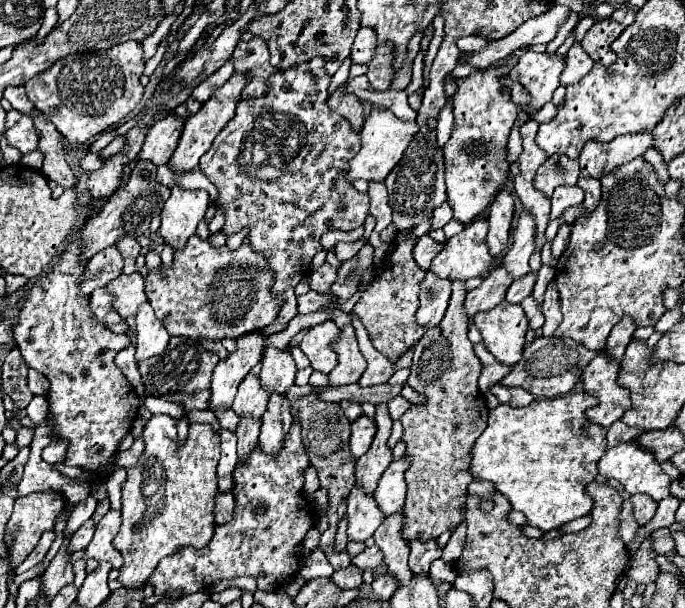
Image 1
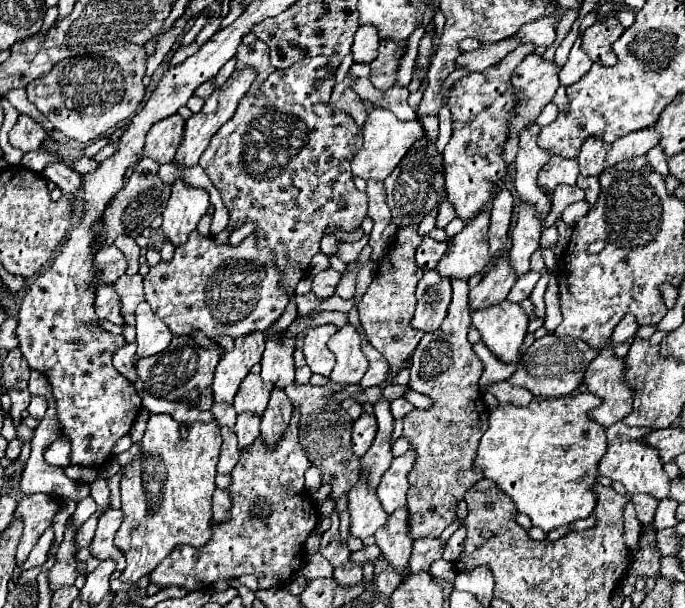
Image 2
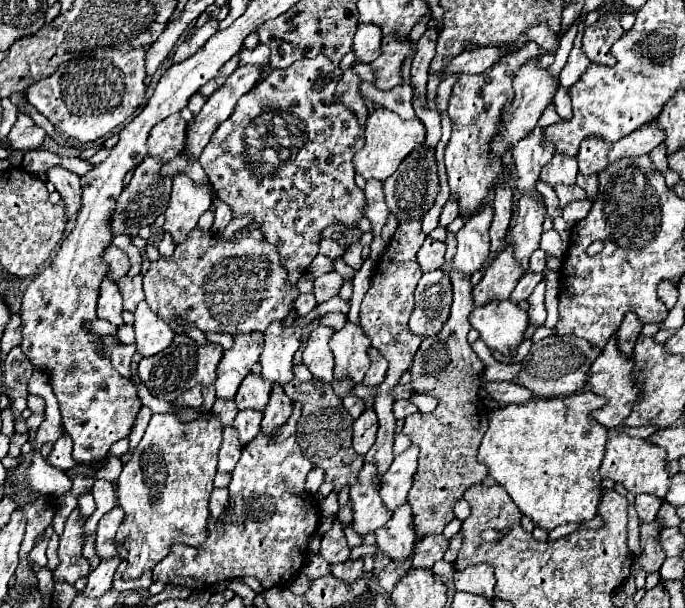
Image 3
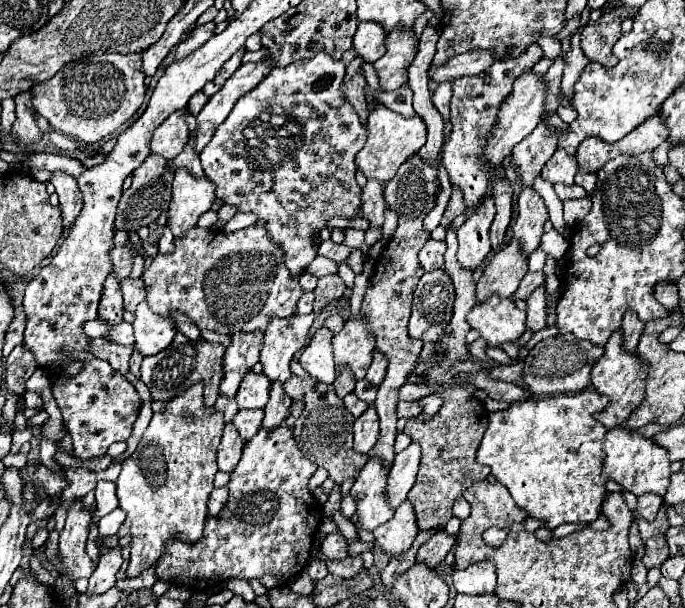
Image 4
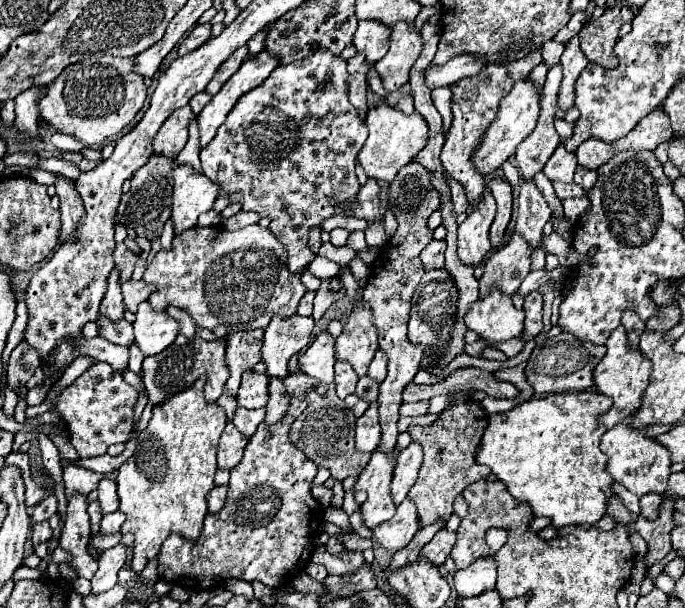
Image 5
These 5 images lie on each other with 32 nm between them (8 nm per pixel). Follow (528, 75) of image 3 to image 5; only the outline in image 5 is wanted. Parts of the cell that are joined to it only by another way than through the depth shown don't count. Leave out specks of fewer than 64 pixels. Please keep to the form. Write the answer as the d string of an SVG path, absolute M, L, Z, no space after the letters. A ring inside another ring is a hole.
M526 76L514 84L512 92L500 102L498 116L492 122L492 126L488 128L488 132L484 134L480 152L476 152L474 164L476 164L476 168L480 168L480 172L488 174L488 172L500 168L504 164L504 160L514 154L516 146L536 128L536 122L540 116L540 100L542 100L542 94L538 92L538 88L530 76Z

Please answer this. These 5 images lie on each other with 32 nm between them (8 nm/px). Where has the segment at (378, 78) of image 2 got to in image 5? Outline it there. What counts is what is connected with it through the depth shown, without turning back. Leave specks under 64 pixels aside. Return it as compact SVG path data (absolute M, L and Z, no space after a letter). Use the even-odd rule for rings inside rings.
M396 24L390 34L390 50L374 64L386 92L398 90L408 82L408 72L422 48L420 34L412 24Z

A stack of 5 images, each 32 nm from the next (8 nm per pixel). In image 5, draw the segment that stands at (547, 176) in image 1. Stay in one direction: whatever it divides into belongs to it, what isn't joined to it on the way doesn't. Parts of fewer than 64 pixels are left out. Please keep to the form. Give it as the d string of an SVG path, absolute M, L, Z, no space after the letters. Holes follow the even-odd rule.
M556 148L556 152L550 156L550 160L546 162L544 166L544 174L550 182L566 182L570 184L572 178L574 178L574 172L576 172L576 156L566 152L564 148Z

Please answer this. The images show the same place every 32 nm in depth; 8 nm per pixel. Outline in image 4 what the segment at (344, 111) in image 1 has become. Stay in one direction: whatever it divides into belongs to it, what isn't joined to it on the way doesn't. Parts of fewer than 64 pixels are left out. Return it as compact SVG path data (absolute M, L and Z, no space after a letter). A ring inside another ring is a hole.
M354 58L348 66L346 66L346 80L342 80L342 94L344 98L352 104L352 108L358 112L360 116L360 122L364 124L366 118L368 118L368 102L366 102L366 96L364 96L364 76L360 74L360 66L362 66L362 60L360 58Z

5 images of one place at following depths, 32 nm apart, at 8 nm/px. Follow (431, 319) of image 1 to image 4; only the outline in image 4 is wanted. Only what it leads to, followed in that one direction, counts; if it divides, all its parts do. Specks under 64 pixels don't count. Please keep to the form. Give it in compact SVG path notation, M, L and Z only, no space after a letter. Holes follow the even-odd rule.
M444 270L426 272L414 292L408 324L410 336L420 340L438 340L440 332L444 332L444 324L452 318L452 300L454 288L448 274Z

